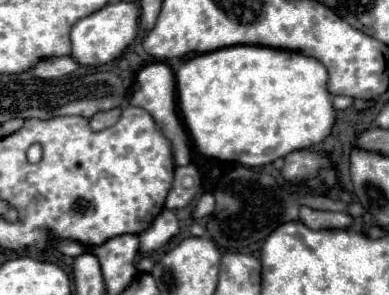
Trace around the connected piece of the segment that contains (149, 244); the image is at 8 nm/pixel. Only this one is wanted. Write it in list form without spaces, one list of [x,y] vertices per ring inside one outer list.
[[[162,209],[162,213],[154,219],[148,233],[140,233],[140,251],[152,253],[160,247],[164,247],[172,237],[178,235],[178,219],[170,209]]]

